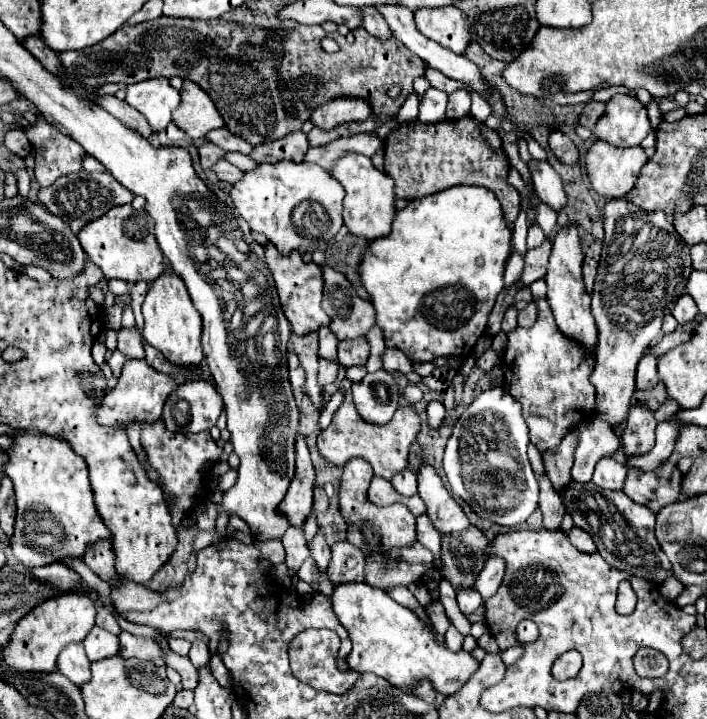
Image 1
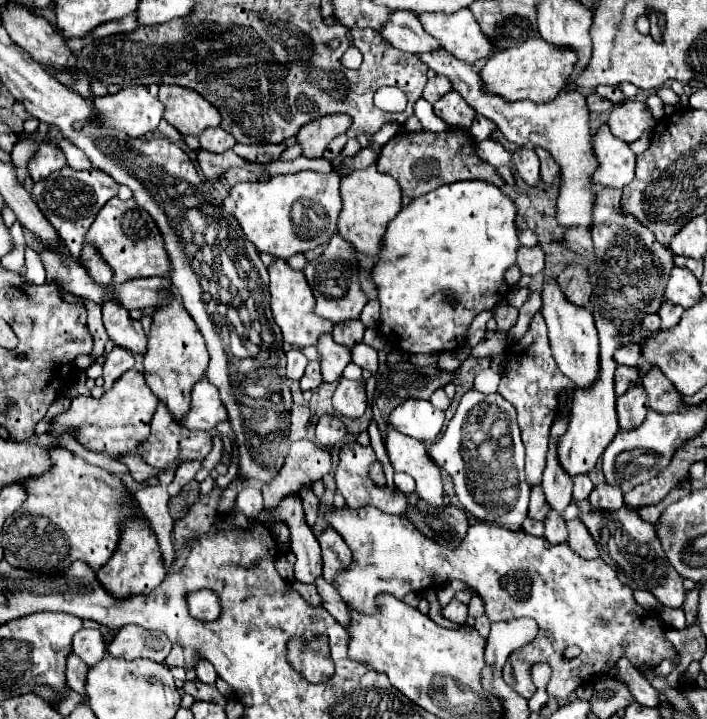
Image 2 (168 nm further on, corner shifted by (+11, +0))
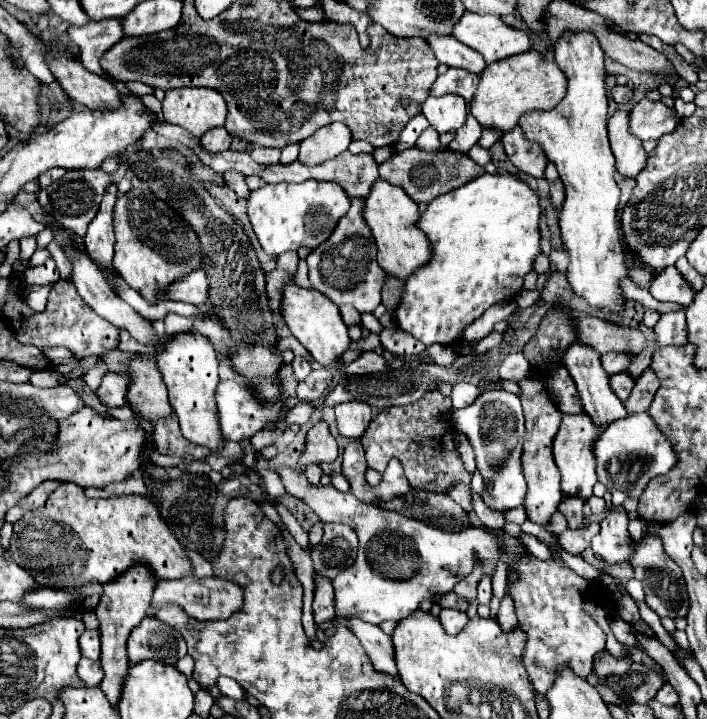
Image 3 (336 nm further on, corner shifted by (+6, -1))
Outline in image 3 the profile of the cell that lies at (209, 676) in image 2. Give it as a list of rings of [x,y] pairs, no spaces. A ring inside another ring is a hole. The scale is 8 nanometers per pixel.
[[[221,676],[221,680],[217,680],[217,688],[219,688],[227,698],[233,698],[233,700],[245,700],[245,698],[247,698],[247,692],[245,692],[233,678]]]

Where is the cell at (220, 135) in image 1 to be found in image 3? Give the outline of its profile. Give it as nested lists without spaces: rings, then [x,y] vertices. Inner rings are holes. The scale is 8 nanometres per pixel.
[[[213,128],[209,132],[205,132],[201,138],[199,138],[201,146],[209,152],[221,152],[221,150],[229,150],[231,148],[231,142],[233,142],[233,136],[225,130],[225,128]]]

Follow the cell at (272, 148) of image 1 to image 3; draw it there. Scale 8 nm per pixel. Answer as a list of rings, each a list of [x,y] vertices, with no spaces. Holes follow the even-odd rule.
[[[255,148],[251,152],[251,158],[257,164],[277,164],[279,162],[279,154],[281,154],[281,150],[277,150],[277,148]]]

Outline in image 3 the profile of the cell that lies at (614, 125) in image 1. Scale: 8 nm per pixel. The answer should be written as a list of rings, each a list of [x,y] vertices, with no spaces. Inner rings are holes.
[[[643,98],[631,110],[631,132],[641,140],[659,140],[661,136],[675,132],[677,124],[677,112],[673,108],[667,108],[663,102]]]

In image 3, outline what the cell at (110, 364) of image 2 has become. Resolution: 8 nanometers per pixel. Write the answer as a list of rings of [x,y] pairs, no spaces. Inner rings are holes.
[[[105,374],[97,388],[97,396],[109,408],[125,406],[125,384],[129,384],[129,380],[125,380],[125,374]]]

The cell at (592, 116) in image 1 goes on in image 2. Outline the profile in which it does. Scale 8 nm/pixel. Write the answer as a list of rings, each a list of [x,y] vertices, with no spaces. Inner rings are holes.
[[[596,93],[588,95],[588,97],[586,97],[586,103],[588,103],[588,111],[590,111],[590,113],[602,113],[602,111],[610,111],[610,109],[614,107],[610,101],[602,99],[602,97],[596,95]]]

